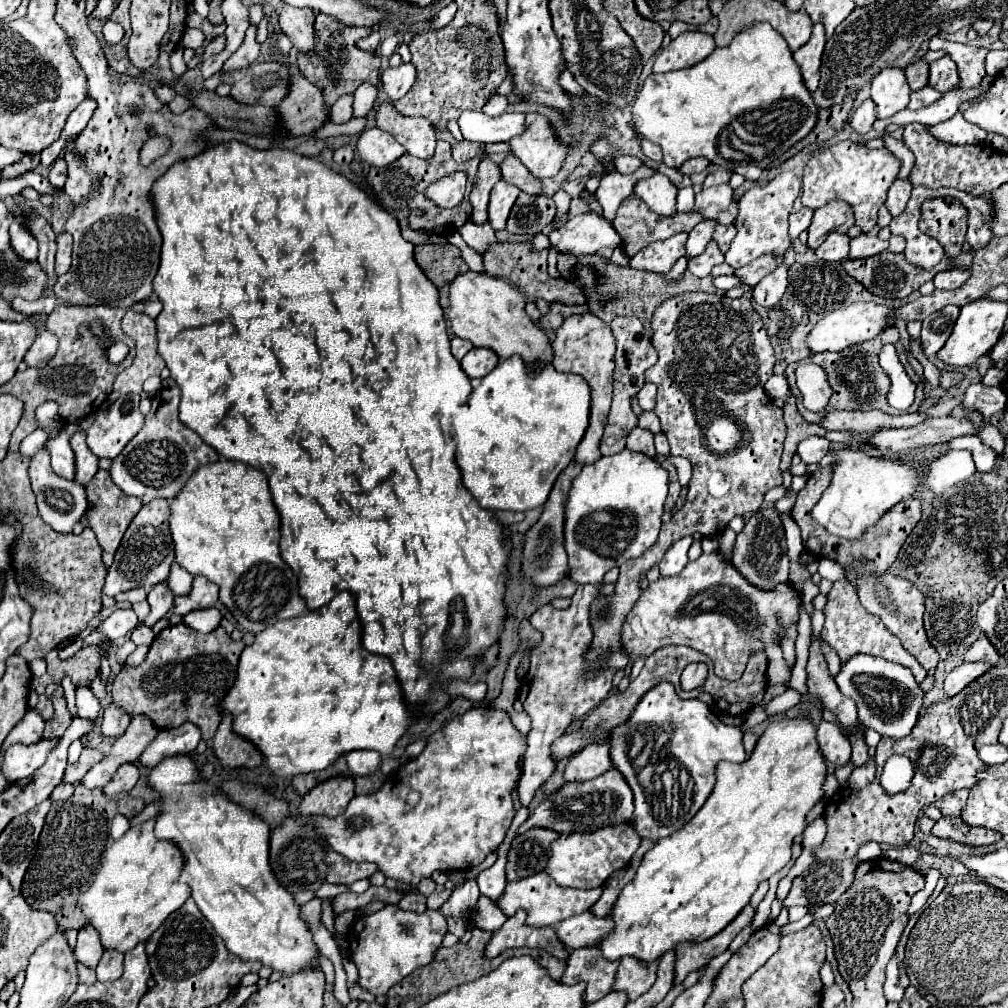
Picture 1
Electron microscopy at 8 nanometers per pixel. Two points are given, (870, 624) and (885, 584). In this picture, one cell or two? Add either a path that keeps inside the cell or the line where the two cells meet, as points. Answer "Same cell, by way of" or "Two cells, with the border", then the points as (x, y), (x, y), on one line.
Two cells, with the border (848, 580), (856, 587), (856, 593), (863, 608), (867, 612), (879, 616), (883, 624), (899, 638), (903, 648), (910, 652), (923, 668), (928, 670)

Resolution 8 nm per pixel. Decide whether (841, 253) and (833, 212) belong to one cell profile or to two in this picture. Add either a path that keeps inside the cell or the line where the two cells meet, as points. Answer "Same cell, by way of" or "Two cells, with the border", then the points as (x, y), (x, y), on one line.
Two cells, with the border (815, 251), (825, 241), (825, 238), (827, 238), (827, 236), (831, 232), (847, 233)

